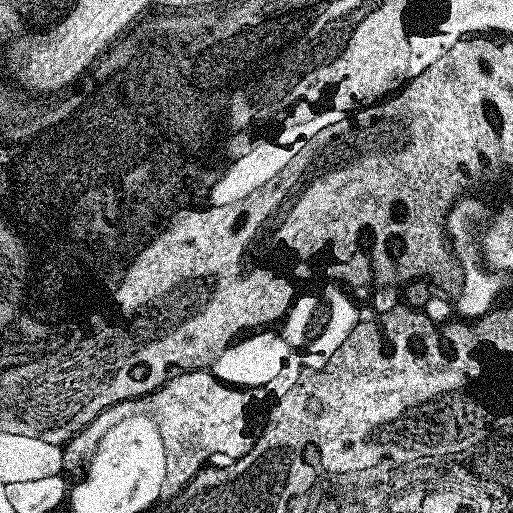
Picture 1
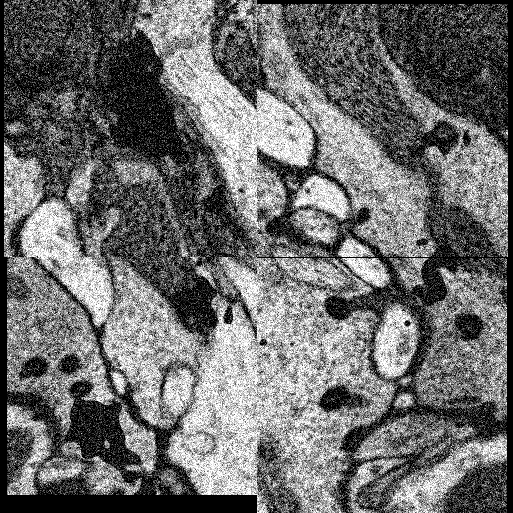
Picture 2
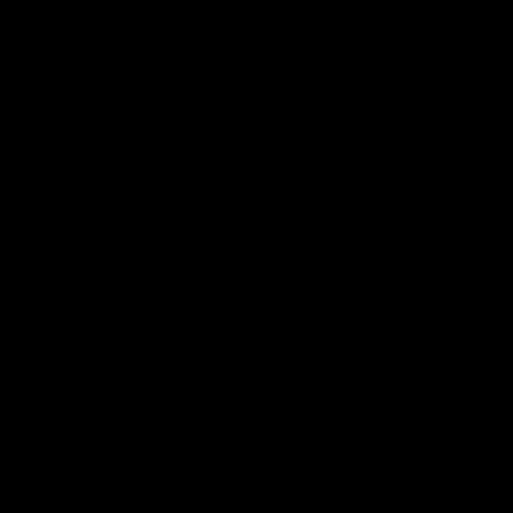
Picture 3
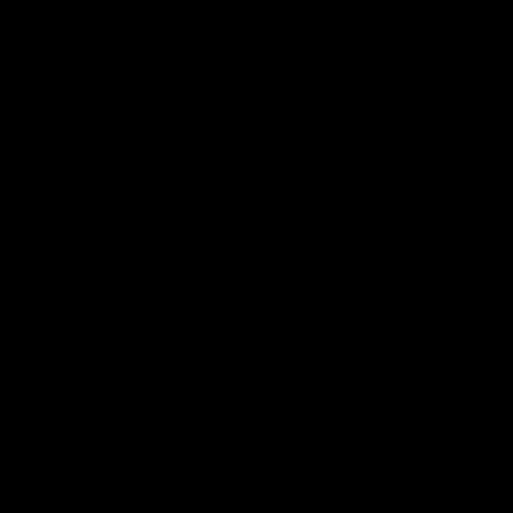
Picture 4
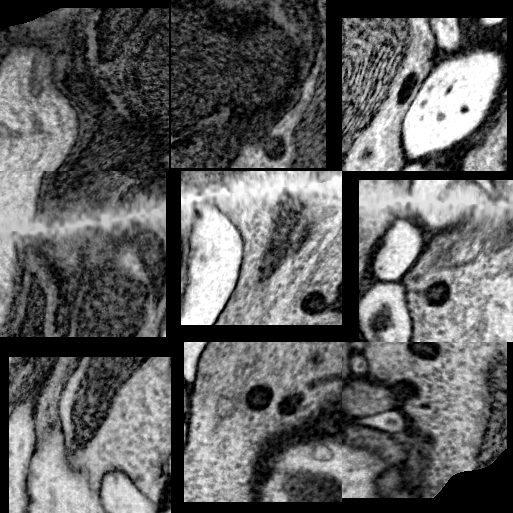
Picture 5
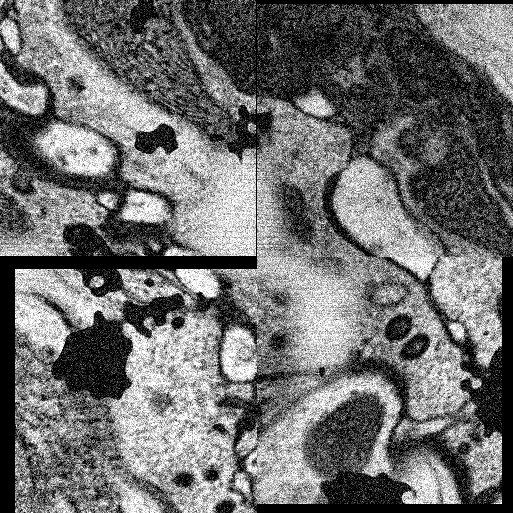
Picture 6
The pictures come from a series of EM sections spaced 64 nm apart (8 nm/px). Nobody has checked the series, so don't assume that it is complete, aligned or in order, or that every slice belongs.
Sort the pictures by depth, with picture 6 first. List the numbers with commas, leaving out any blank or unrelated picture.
6, 2, 5, 1

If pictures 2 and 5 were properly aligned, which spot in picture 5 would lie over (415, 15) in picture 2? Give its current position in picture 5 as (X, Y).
(280, 29)

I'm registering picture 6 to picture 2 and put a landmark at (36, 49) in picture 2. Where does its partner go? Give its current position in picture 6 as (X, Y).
(320, 37)

